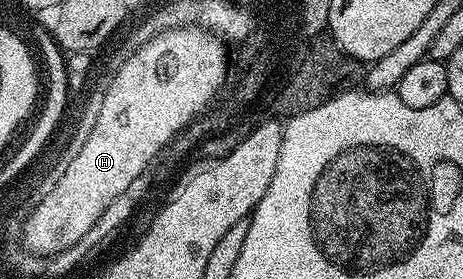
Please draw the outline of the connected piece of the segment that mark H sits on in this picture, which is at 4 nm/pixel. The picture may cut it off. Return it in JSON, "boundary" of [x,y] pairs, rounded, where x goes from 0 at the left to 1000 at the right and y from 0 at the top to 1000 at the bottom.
{"boundary":[[[391,104],[348,118],[281,186],[238,283],[222,341],[222,376],[199,423],[210,462],[181,480],[184,509],[168,527],[166,552],[151,577],[147,566],[125,656],[91,706],[91,720],[56,781],[50,817],[52,889],[65,907],[114,925],[121,907],[158,885],[188,828],[197,828],[222,756],[281,670],[289,634],[296,634],[296,606],[305,606],[305,591],[313,591],[313,577],[339,548],[339,520],[348,520],[348,505],[356,505],[356,491],[365,491],[365,477],[374,477],[374,462],[382,462],[382,448],[391,448],[408,405],[425,405],[425,391],[443,376],[443,348],[451,348],[451,333],[460,333],[460,305],[477,290],[479,226],[477,161]]]}

